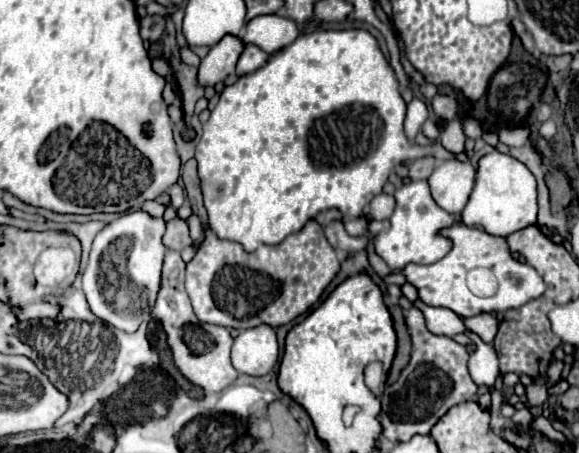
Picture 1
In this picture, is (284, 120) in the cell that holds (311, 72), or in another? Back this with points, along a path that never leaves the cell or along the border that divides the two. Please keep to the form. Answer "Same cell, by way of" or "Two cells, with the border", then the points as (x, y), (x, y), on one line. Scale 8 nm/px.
Same cell, by way of (277, 105)

